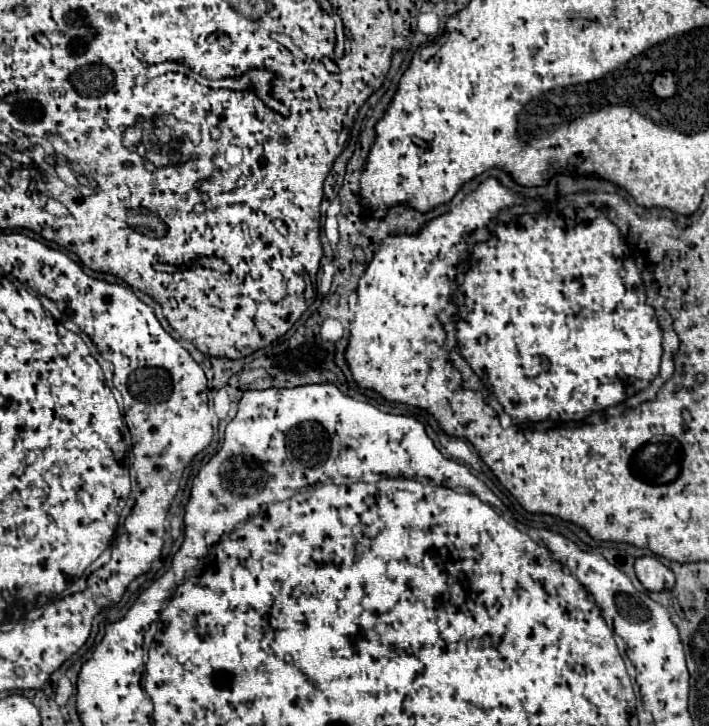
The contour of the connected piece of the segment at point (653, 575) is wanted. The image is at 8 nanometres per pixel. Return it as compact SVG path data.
M641 556L635 562L635 572L639 582L649 590L649 592L661 592L661 590L671 590L675 584L673 572L661 564L653 556Z

